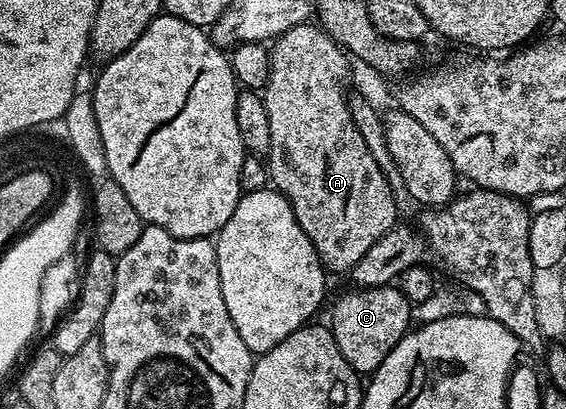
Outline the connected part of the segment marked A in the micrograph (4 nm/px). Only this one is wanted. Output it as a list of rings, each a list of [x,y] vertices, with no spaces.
[[[305,24],[303,26],[295,26],[290,28],[279,38],[275,39],[270,46],[270,57],[272,67],[268,73],[268,84],[262,91],[262,97],[266,104],[266,117],[270,119],[270,148],[266,155],[266,165],[268,168],[268,177],[271,185],[280,193],[286,196],[286,200],[294,208],[294,216],[298,220],[298,224],[302,224],[302,232],[306,232],[306,236],[310,236],[310,244],[314,244],[314,248],[320,257],[320,263],[324,266],[325,271],[344,270],[351,271],[354,264],[358,264],[358,260],[362,260],[362,256],[366,256],[366,252],[370,252],[370,248],[383,236],[386,231],[391,230],[397,225],[398,209],[396,207],[395,197],[392,195],[390,184],[387,183],[386,176],[382,169],[375,163],[374,157],[366,148],[365,140],[362,140],[362,135],[358,132],[358,128],[351,119],[350,108],[348,107],[348,99],[345,94],[344,77],[349,77],[350,58],[343,46],[337,44],[326,33],[321,30],[319,25]]]

